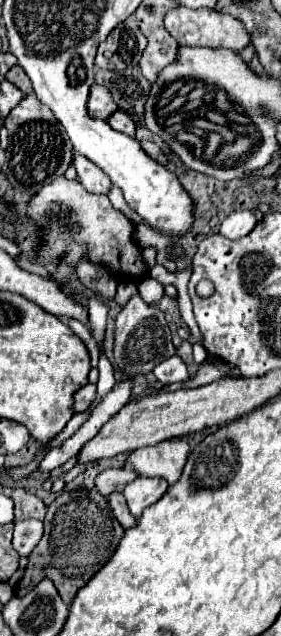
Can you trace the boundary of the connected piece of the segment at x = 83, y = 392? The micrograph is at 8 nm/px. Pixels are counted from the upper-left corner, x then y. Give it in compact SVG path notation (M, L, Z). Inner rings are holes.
M87 384L75 394L75 412L85 412L95 400L95 384Z

